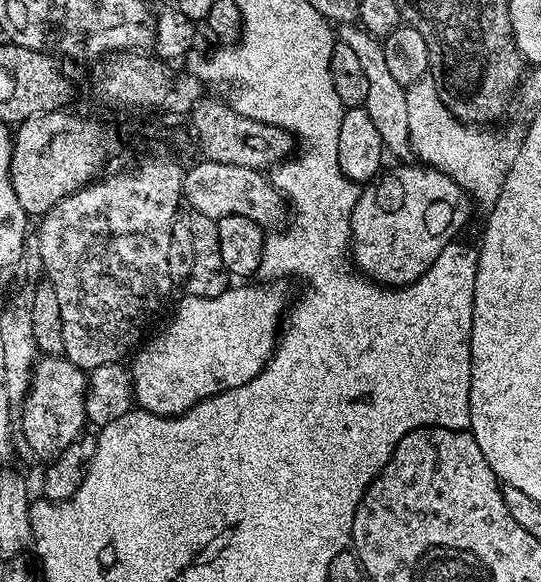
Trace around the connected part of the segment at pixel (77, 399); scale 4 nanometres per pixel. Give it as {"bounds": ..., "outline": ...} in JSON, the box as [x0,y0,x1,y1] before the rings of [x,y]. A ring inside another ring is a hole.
{"bounds":[21,355,88,463],"outline":[[[60,355],[58,357],[40,356],[36,360],[31,371],[31,386],[27,396],[21,402],[23,408],[23,441],[43,460],[43,463],[50,462],[69,443],[73,443],[84,432],[83,425],[88,424],[85,415],[85,395],[87,394],[87,373],[78,369],[73,362]]]}

